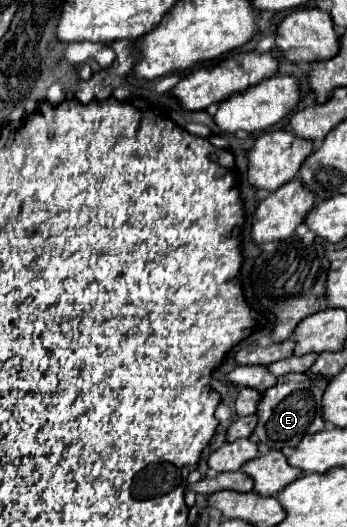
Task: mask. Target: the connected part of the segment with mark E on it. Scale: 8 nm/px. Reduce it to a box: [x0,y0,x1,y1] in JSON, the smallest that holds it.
[253,374,327,450]

